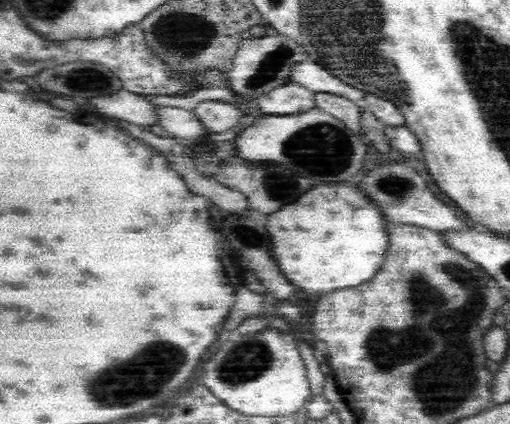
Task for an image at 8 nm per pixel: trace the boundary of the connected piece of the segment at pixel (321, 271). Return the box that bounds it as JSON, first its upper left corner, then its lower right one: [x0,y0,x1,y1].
[269,179,388,294]

